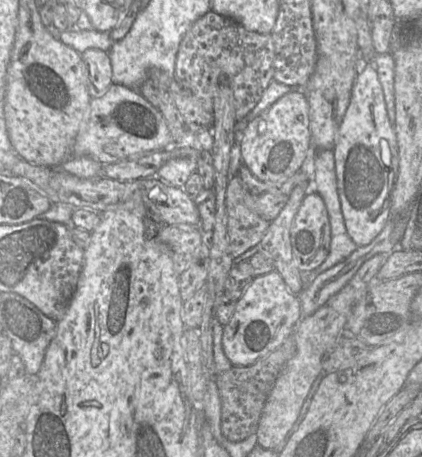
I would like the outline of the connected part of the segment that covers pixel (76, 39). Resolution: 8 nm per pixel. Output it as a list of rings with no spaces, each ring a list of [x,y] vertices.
[[[54,26],[46,28],[53,37],[72,47],[80,54],[91,48],[109,52],[113,45],[109,33],[99,32],[95,29],[89,31],[71,29],[69,31],[60,32]]]

